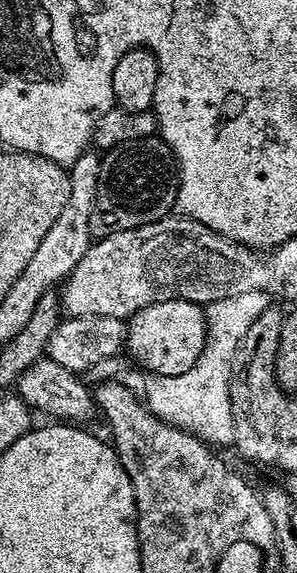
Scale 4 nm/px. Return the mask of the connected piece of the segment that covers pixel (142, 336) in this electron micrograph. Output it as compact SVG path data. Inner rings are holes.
M174 299L171 301L156 301L155 303L151 303L150 305L143 306L141 309L137 310L128 318L127 323L129 323L127 328L123 333L123 345L124 348L129 348L129 353L134 357L135 360L138 361L139 364L142 365L145 369L150 369L151 374L153 375L166 375L166 374L176 374L180 373L181 370L184 370L186 367L194 365L197 363L197 356L200 354L201 350L205 345L206 340L206 314L203 312L202 306L200 304L192 305L189 301L181 301L182 299Z

